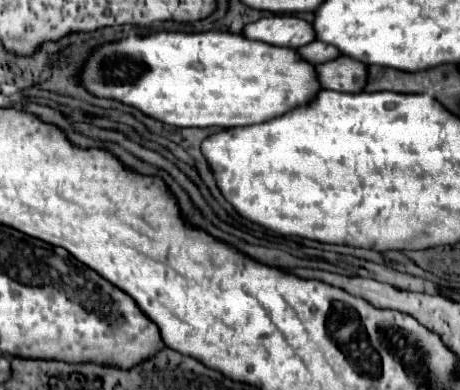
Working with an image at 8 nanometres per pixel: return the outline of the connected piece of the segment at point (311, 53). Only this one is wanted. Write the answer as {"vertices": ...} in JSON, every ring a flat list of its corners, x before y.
{"vertices":[[315,40,303,48,299,48,299,54,311,62,311,64,323,64,323,62,329,62,329,60,335,60,337,56,341,56,341,52,337,52,337,48,333,48,331,44,325,44,321,40]]}

